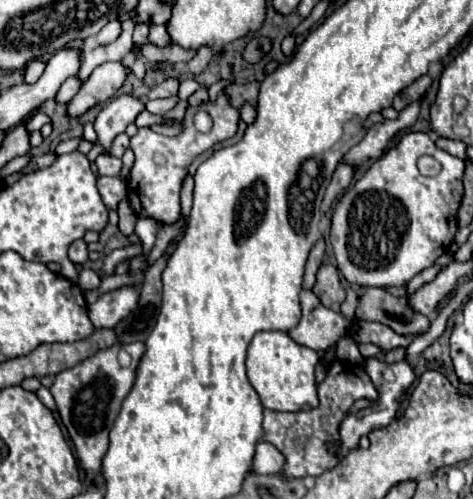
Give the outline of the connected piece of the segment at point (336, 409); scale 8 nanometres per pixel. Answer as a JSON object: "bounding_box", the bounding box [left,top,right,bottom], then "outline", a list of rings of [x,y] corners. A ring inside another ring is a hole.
{"bounding_box":[263,362,377,480],"outline":[[[333,362],[333,366],[327,372],[327,378],[319,384],[317,392],[319,392],[321,404],[313,410],[293,412],[293,414],[271,412],[263,418],[263,430],[265,430],[263,440],[277,444],[277,450],[285,456],[285,466],[281,474],[287,480],[303,478],[303,476],[319,476],[325,470],[335,468],[339,464],[339,456],[331,452],[329,444],[339,442],[339,424],[343,422],[343,418],[347,416],[355,400],[377,398],[377,390],[373,388],[373,382],[367,376],[367,372],[361,366],[355,366],[355,364],[351,366],[347,362]]]}

